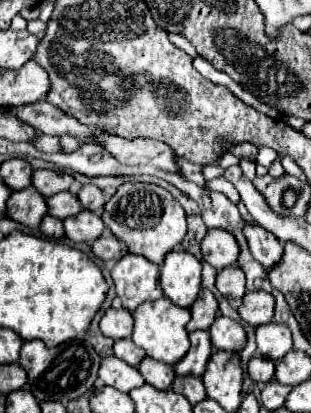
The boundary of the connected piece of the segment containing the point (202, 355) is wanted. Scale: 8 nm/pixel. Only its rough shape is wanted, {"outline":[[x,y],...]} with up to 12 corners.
{"outline":[[209,332],[189,334],[191,348],[175,374],[203,376],[213,354]]}

